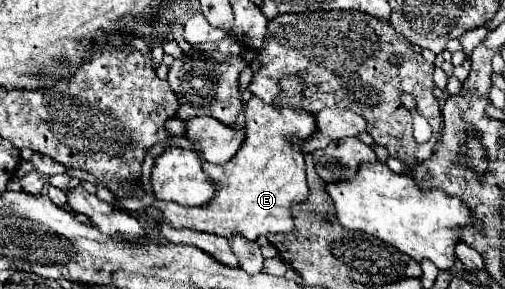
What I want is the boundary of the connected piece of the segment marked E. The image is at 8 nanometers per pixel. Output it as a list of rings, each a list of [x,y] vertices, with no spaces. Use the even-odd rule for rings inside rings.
[[[285,77],[285,81],[281,81],[281,109],[273,109],[259,97],[251,97],[243,107],[247,127],[245,141],[237,155],[225,165],[203,161],[203,171],[217,187],[213,199],[201,207],[181,207],[177,203],[153,201],[153,207],[161,211],[161,217],[155,219],[155,223],[165,223],[175,229],[195,229],[227,239],[239,233],[247,241],[255,241],[259,235],[267,233],[291,233],[291,205],[305,203],[309,195],[305,181],[305,161],[299,147],[313,137],[313,115],[301,109],[291,109],[293,103],[301,103],[301,89],[305,89],[305,83],[299,77]],[[291,135],[299,137],[297,145],[289,143]]]

